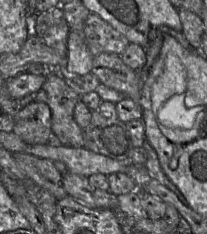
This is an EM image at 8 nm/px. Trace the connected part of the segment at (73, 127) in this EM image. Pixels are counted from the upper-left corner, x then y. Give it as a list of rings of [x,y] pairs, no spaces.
[[[59,73],[46,77],[35,100],[44,102],[51,111],[51,129],[62,146],[82,148],[83,131],[74,119],[74,108],[80,96],[72,90]]]

